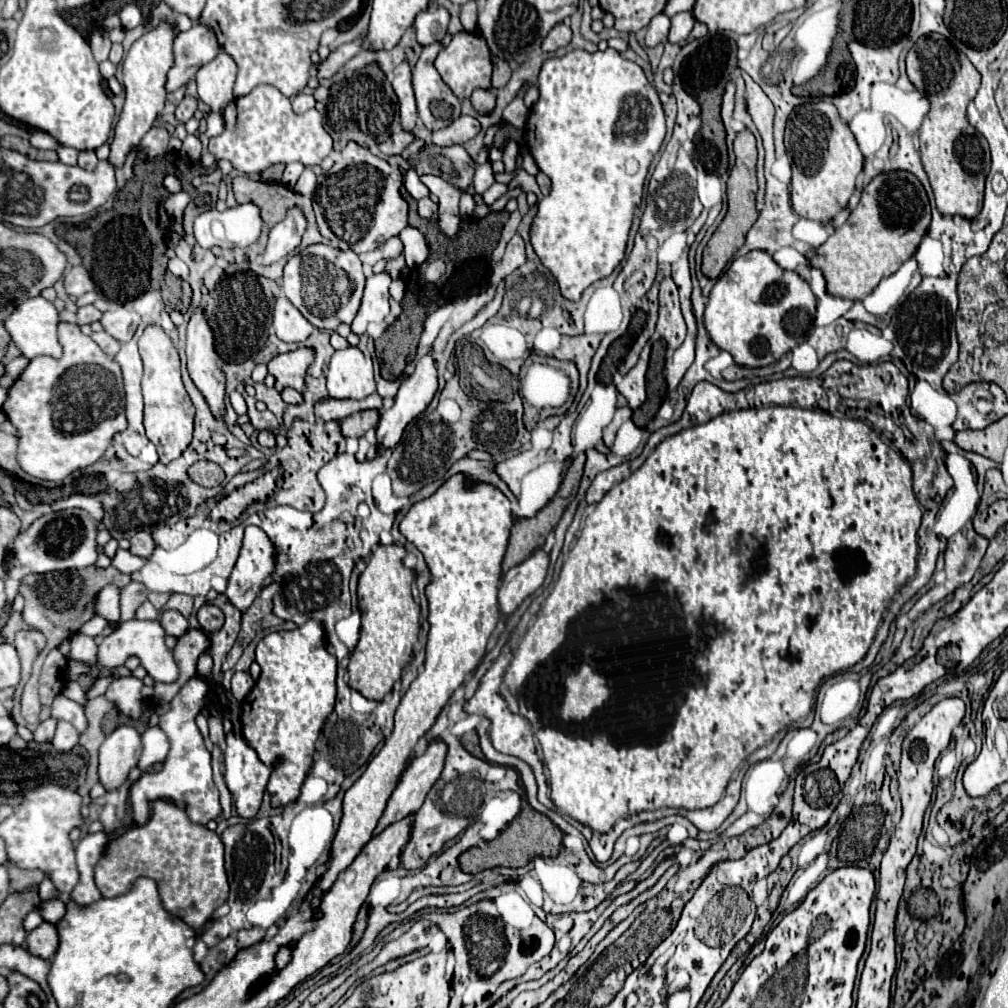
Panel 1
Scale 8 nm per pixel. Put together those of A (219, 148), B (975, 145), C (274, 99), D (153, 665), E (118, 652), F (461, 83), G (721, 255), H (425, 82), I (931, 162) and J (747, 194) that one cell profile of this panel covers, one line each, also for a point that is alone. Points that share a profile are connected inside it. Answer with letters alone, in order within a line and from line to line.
A C
B I
D E
F
G J
H

